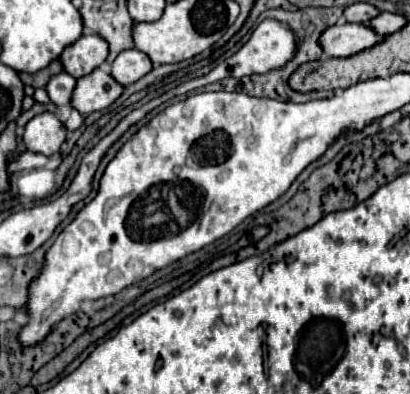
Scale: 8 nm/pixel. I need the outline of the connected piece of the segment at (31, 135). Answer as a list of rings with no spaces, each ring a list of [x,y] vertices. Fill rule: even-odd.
[[[42,112],[26,124],[22,140],[30,152],[52,156],[60,152],[60,146],[66,140],[66,128],[56,114]]]

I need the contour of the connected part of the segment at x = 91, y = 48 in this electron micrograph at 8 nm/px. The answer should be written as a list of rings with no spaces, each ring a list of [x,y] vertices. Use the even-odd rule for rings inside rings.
[[[82,36],[78,42],[68,46],[60,60],[64,70],[74,78],[88,76],[94,68],[98,68],[108,58],[108,42],[100,36]]]

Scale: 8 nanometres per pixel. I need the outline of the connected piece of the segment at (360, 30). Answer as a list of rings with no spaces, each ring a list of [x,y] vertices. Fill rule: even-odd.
[[[352,22],[334,24],[320,36],[324,54],[336,56],[336,58],[354,56],[362,50],[368,50],[380,44],[380,40],[384,40],[384,36],[380,36],[368,24],[352,24]]]

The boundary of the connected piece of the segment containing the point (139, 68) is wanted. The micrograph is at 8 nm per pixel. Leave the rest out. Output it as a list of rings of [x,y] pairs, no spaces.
[[[136,48],[120,52],[112,64],[112,76],[122,86],[138,82],[150,70],[152,70],[152,60],[148,60],[148,56],[144,56],[144,52],[136,52]]]

